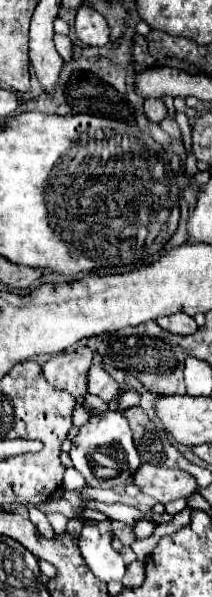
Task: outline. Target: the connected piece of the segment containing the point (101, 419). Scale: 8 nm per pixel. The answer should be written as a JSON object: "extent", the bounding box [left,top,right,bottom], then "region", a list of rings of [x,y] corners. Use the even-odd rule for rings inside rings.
{"extent":[71,412,139,488],"region":[[[103,412],[99,414],[97,418],[91,418],[85,426],[79,428],[79,434],[75,436],[75,444],[71,446],[71,460],[73,460],[73,466],[83,474],[85,482],[89,482],[89,486],[97,486],[97,488],[113,488],[113,486],[119,486],[119,484],[127,484],[129,478],[131,478],[131,472],[135,472],[135,468],[139,468],[139,454],[135,450],[135,444],[133,444],[133,436],[131,436],[131,428],[127,424],[127,418],[121,414],[121,412]],[[115,450],[115,458],[117,458],[117,464],[119,464],[119,476],[111,476],[111,480],[99,480],[99,476],[93,474],[93,464],[91,464],[91,456],[93,452],[113,452]]]}

